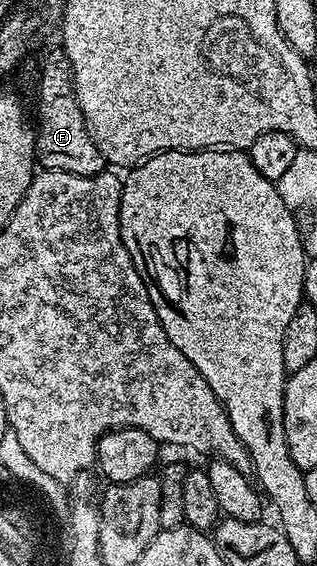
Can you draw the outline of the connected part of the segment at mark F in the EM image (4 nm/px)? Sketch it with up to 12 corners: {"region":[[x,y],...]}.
{"region":[[61,45],[38,75],[39,168],[99,175]]}

